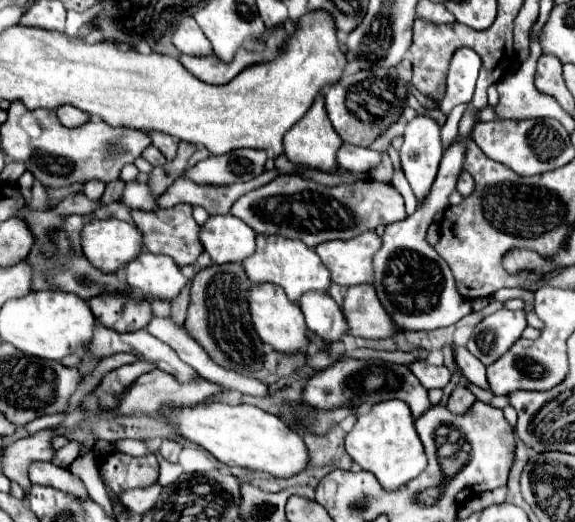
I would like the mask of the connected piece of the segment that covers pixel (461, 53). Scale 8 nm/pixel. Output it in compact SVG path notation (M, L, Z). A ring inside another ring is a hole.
M458 49L450 61L450 71L448 71L448 87L446 87L446 95L440 101L440 109L442 113L450 113L454 105L460 103L470 103L472 95L474 95L474 85L478 79L478 71L480 71L480 57L476 51L472 49Z

